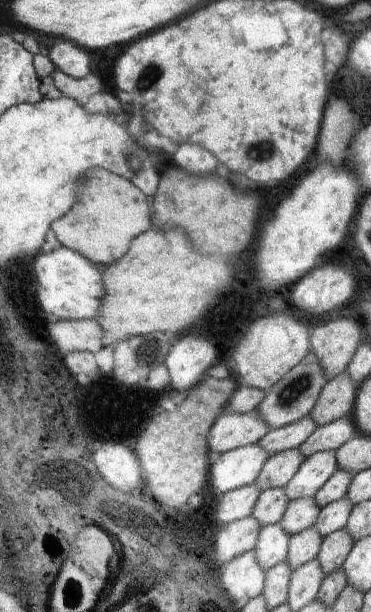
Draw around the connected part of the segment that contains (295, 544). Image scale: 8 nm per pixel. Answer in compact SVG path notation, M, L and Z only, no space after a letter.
M310 527L300 534L291 536L286 558L286 564L290 566L290 570L296 570L318 557L323 538L320 538L316 530L317 528Z

